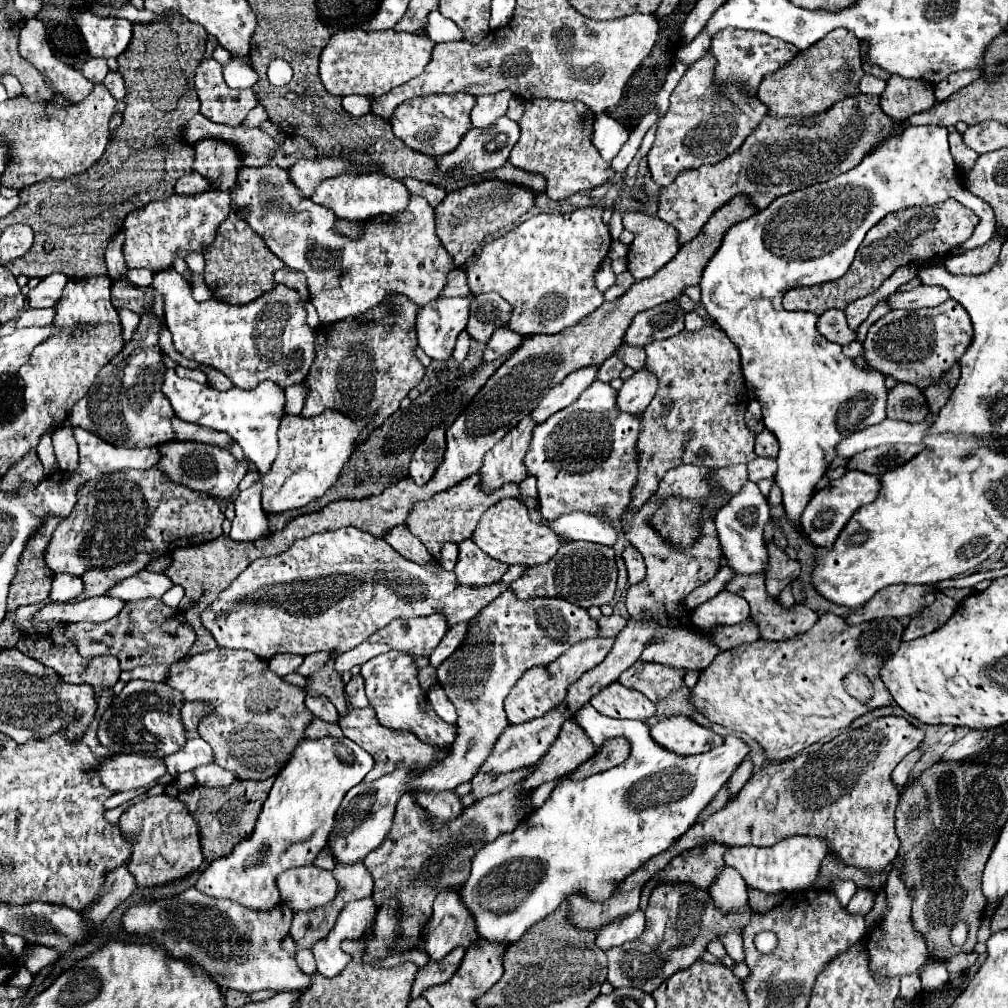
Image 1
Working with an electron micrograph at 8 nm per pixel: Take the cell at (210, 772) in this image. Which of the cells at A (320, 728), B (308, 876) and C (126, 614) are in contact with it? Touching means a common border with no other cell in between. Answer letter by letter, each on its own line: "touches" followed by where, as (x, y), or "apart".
A: apart
B: apart
C: apart

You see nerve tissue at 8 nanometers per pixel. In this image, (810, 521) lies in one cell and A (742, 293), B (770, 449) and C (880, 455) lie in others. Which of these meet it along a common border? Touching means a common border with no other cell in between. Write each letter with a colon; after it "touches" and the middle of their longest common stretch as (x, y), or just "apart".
A: touches (805, 507)
B: apart
C: touches (864, 473)

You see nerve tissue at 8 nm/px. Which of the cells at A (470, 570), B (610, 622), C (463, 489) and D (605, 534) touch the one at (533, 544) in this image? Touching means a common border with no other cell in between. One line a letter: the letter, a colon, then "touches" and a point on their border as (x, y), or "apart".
A: touches (487, 553)
B: apart
C: touches (487, 509)
D: touches (553, 530)

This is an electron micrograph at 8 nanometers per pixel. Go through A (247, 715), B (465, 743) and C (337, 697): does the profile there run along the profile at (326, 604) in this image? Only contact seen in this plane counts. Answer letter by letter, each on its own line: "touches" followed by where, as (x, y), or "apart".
A: touches (245, 650)
B: touches (489, 603)
C: touches (325, 662)

